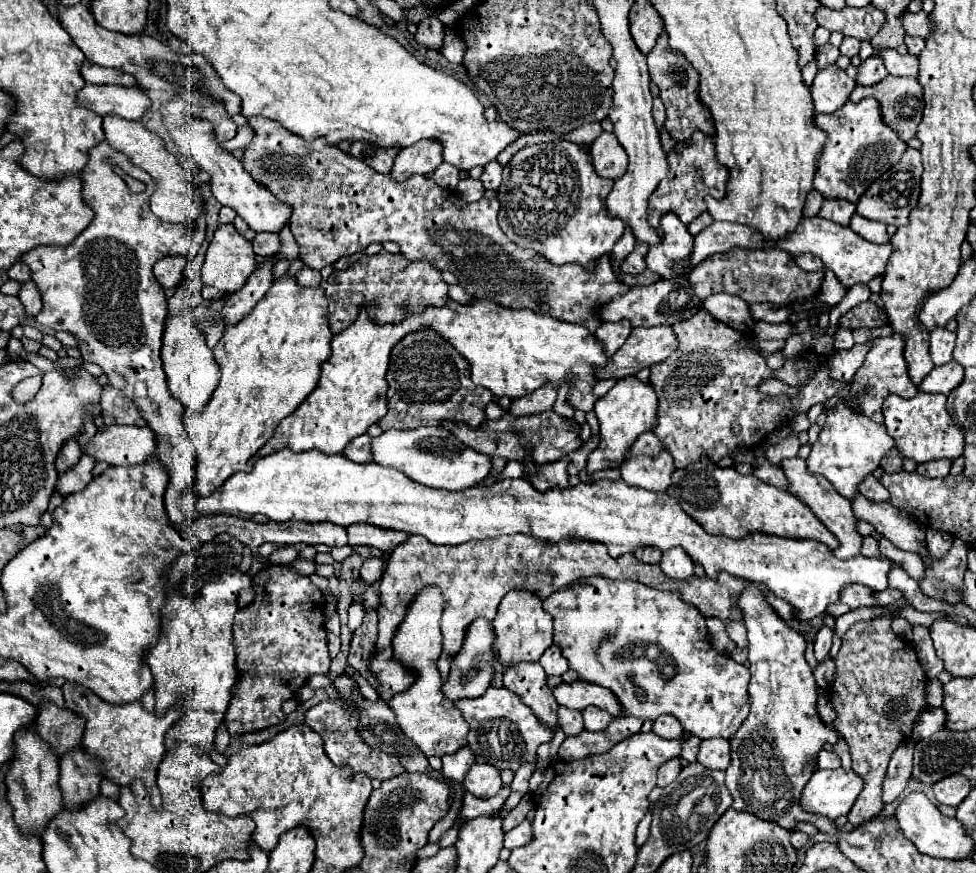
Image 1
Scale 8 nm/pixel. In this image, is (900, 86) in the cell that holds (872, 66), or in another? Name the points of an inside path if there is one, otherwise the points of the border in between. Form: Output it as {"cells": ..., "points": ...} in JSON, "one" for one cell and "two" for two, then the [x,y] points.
{"cells":"two","points":[[856,84],[865,87],[876,85],[877,83],[879,83],[879,81],[883,81],[883,79],[885,79],[885,77],[887,77],[888,74]]}

